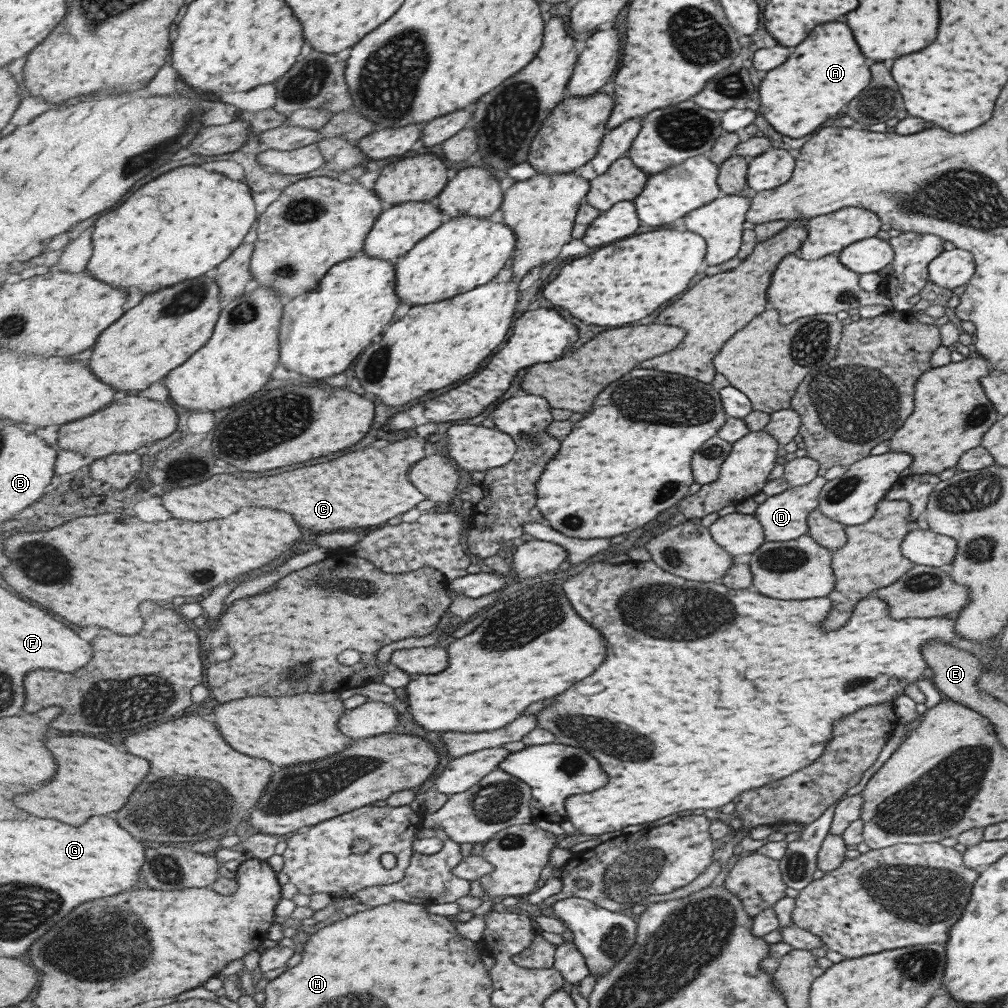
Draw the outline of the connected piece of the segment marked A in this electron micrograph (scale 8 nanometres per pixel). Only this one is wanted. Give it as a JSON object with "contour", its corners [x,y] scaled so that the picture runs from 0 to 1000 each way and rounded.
{"contour":[[[820,22],[807,28],[775,65],[759,73],[751,89],[753,111],[773,133],[795,137],[828,115],[860,81],[860,60],[854,56],[844,30],[834,22]]]}

